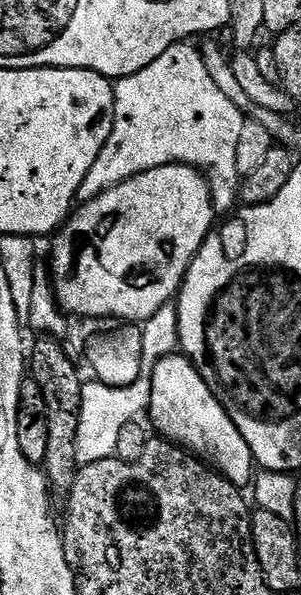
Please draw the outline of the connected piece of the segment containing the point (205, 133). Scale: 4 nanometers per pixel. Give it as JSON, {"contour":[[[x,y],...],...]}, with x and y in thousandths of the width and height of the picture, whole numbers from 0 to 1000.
{"contour":[[[598,72],[561,79],[535,99],[508,99],[495,113],[455,119],[425,129],[399,129],[382,145],[382,205],[375,220],[336,247],[336,261],[322,261],[322,274],[296,281],[296,294],[282,294],[276,339],[302,338],[336,328],[362,314],[402,308],[458,291],[495,287],[538,277],[638,277],[648,284],[681,287],[681,296],[701,309],[701,328],[714,334],[714,355],[728,361],[754,361],[784,350],[797,336],[794,313],[801,299],[787,287],[787,240],[801,235],[801,213],[814,202],[811,185],[794,183],[708,139],[694,119],[681,119],[671,87],[645,82],[645,74]]]}

